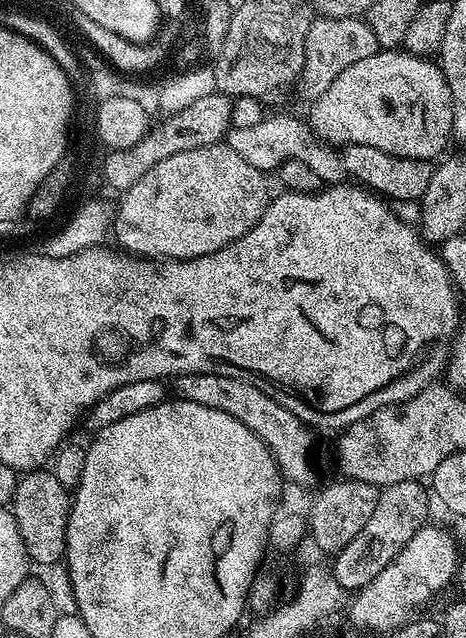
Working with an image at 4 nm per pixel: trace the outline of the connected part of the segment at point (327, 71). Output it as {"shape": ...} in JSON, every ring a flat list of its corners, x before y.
{"shape":[[320,16,312,22,307,36,307,63,303,68,301,86,308,93,308,98,319,97,335,82,337,75,341,75,341,71,353,67,353,63,361,63,361,59,369,59,380,49,378,36,366,20]]}

